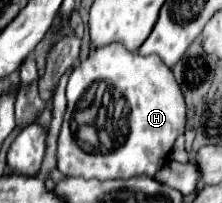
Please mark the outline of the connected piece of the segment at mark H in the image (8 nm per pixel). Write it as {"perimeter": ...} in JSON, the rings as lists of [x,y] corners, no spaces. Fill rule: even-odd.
{"perimeter":[[[120,42],[92,50],[88,58],[74,68],[66,86],[68,108],[58,136],[58,170],[64,176],[82,176],[98,180],[132,178],[138,174],[154,176],[166,162],[176,138],[184,134],[186,102],[172,70],[158,56],[140,56],[126,50]]]}

